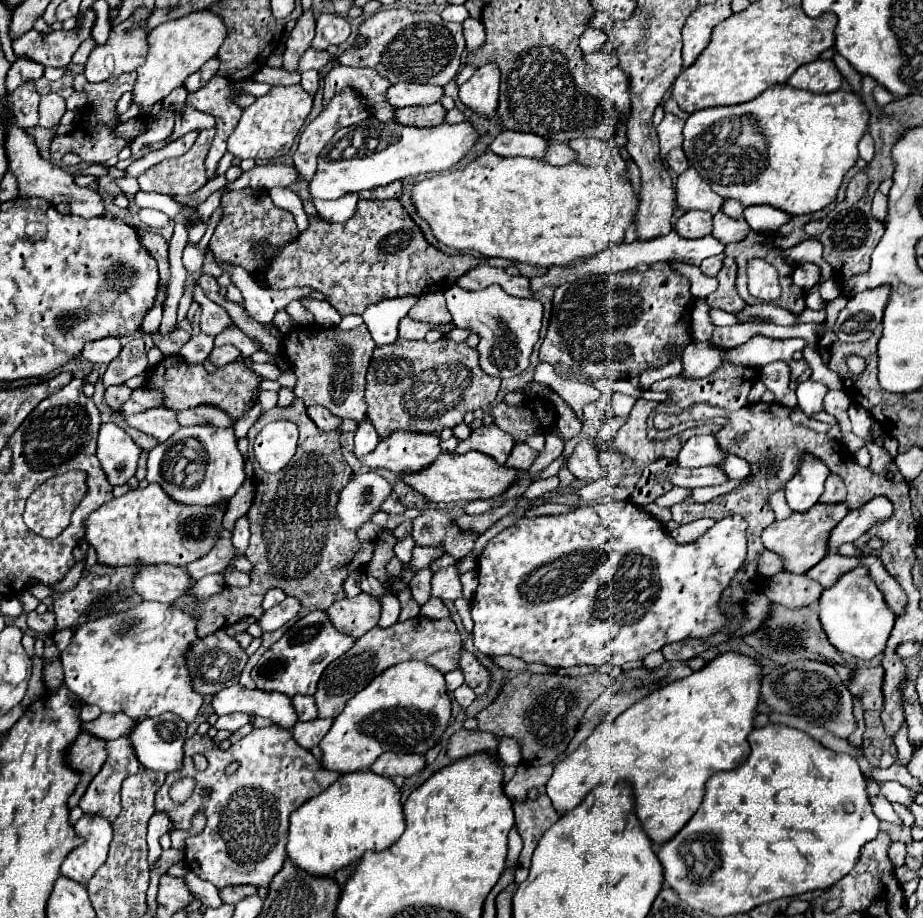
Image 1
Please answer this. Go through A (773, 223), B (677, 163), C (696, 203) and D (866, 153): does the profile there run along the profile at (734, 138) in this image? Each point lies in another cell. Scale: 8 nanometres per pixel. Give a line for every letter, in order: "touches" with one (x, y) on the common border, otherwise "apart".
A: touches (769, 206)
B: touches (685, 155)
C: touches (705, 182)
D: touches (857, 144)

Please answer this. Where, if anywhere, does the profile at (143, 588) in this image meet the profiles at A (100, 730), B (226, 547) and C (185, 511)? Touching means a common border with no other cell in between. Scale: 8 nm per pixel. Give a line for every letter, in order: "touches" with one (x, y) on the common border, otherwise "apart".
A: apart
B: touches (188, 574)
C: touches (161, 563)

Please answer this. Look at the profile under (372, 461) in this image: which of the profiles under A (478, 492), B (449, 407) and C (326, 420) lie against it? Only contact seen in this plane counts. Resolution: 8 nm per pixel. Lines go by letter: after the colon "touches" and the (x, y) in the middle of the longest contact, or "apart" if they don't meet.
A: touches (424, 468)
B: touches (410, 431)
C: apart

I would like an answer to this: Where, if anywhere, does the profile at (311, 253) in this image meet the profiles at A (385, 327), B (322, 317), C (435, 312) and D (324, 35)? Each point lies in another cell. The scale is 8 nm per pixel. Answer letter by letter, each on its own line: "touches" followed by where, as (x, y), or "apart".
A: touches (388, 298)
B: touches (332, 307)
C: touches (431, 292)
D: apart

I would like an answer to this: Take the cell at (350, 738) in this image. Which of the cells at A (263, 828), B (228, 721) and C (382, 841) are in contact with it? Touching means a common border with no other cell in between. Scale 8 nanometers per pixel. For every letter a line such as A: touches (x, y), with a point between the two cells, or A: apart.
A: touches (327, 769)
B: apart
C: touches (355, 771)

